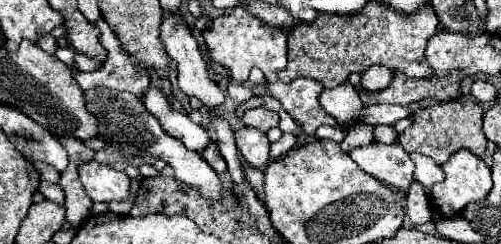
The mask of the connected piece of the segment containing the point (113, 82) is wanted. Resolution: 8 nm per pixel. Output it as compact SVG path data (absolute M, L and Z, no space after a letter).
M99 19L95 25L100 30L99 39L108 51L108 59L104 63L104 69L98 69L94 73L77 72L74 78L78 85L83 91L95 88L116 89L130 91L140 97L148 87L148 75L140 73L138 61L132 61L124 49L118 49L120 43L104 19Z

